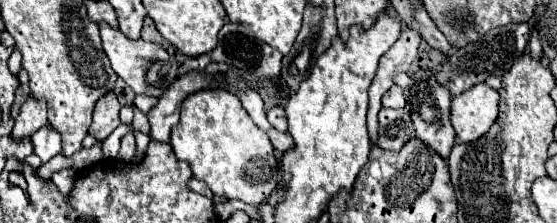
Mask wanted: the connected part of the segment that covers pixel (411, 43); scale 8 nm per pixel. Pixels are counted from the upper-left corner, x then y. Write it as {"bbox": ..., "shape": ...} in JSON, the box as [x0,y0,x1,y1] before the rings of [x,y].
{"bbox":[368,29,420,145],"shape":[[[406,29],[400,33],[398,41],[380,57],[380,65],[378,65],[378,73],[370,85],[370,107],[368,107],[368,135],[370,135],[370,143],[376,145],[378,139],[378,111],[382,109],[382,95],[392,87],[394,77],[398,73],[410,71],[414,59],[416,59],[416,51],[420,45],[420,35],[418,31]]]}

